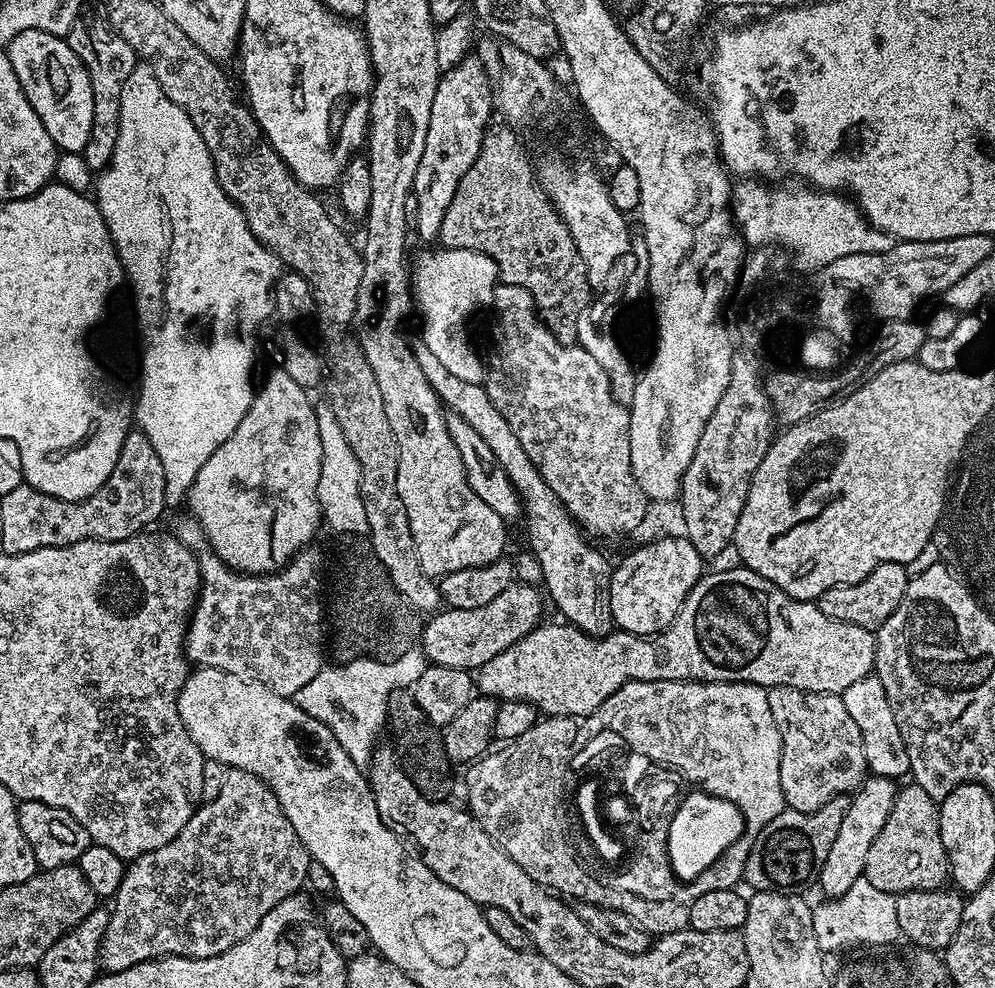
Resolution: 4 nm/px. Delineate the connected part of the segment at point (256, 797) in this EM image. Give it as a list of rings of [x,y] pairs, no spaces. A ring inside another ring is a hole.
[[[240,768],[225,771],[218,798],[201,803],[182,830],[166,846],[150,850],[124,869],[122,886],[118,886],[110,904],[106,934],[100,947],[100,967],[104,972],[121,972],[143,960],[158,960],[162,956],[214,958],[230,946],[242,942],[288,896],[295,896],[305,887],[310,857],[298,830],[290,826],[290,818],[282,810],[278,798],[264,780]],[[152,900],[166,900],[166,912],[156,920],[162,926],[148,926],[144,920],[146,906]]]

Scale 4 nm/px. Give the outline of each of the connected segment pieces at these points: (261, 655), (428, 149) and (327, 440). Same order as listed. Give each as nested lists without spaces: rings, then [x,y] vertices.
[[[316,546],[301,548],[297,552],[296,557],[289,562],[285,568],[278,572],[273,572],[266,576],[250,576],[242,572],[236,571],[234,568],[228,567],[223,561],[216,556],[215,551],[200,552],[198,559],[200,562],[200,599],[197,600],[195,609],[190,617],[188,625],[188,635],[186,637],[186,655],[193,665],[203,666],[206,668],[217,668],[218,670],[226,670],[230,674],[238,674],[238,678],[246,678],[254,681],[255,684],[264,684],[268,688],[274,690],[274,694],[279,696],[295,697],[298,690],[302,690],[302,686],[306,686],[306,682],[310,682],[310,678],[314,678],[314,674],[318,674],[320,668],[325,667],[324,660],[324,624],[326,628],[326,608],[320,605],[320,575],[324,572],[324,556],[316,549]]]
[[[477,55],[466,56],[441,75],[430,110],[425,149],[422,150],[412,188],[417,210],[415,235],[417,232],[422,239],[433,241],[439,237],[442,218],[446,218],[446,210],[450,210],[458,182],[477,160],[492,112],[494,114],[492,82],[487,67]]]
[[[327,402],[316,404],[316,417],[318,438],[322,438],[322,474],[318,478],[318,502],[323,523],[329,524],[336,534],[367,533],[368,523],[366,510],[362,506],[358,458],[354,458],[354,450],[350,450],[342,434],[342,426],[338,426],[338,418],[334,418],[334,410]]]

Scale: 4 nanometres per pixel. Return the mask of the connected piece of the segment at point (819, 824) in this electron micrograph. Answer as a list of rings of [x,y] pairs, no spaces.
[[[835,796],[813,813],[799,813],[788,808],[780,812],[778,818],[766,822],[746,858],[743,883],[758,892],[800,890],[803,884],[811,880],[813,883],[819,877],[830,846],[841,828],[848,804],[848,796]]]

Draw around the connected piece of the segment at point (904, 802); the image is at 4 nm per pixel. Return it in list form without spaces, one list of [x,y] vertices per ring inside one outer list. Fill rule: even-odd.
[[[908,782],[905,788],[903,786],[897,791],[890,816],[870,848],[863,877],[882,891],[899,894],[943,889],[949,876],[948,857],[942,846],[938,801],[930,798],[922,786]]]

